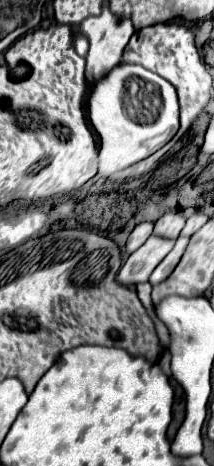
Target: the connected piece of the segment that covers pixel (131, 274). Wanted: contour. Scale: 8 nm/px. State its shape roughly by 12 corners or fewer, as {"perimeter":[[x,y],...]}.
{"perimeter":[[151,236],[117,274],[125,286],[149,282],[175,240]]}

